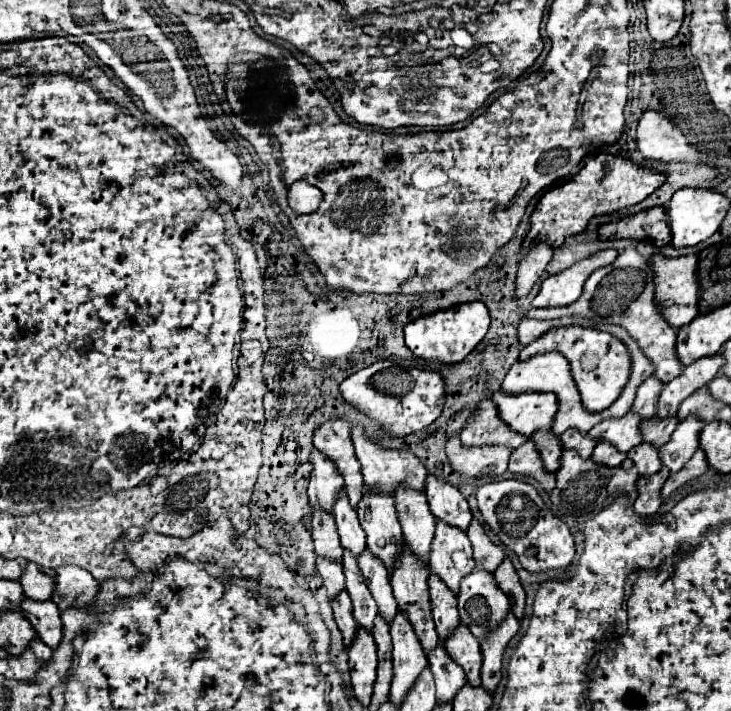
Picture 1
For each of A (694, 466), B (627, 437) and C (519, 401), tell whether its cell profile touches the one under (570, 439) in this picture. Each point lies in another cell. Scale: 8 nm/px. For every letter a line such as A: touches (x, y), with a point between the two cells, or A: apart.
A: apart
B: touches (591, 438)
C: touches (560, 443)

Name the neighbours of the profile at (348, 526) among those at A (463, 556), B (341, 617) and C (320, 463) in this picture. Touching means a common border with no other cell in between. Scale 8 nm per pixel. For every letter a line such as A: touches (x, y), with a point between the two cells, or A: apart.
A: apart
B: apart
C: touches (336, 500)

